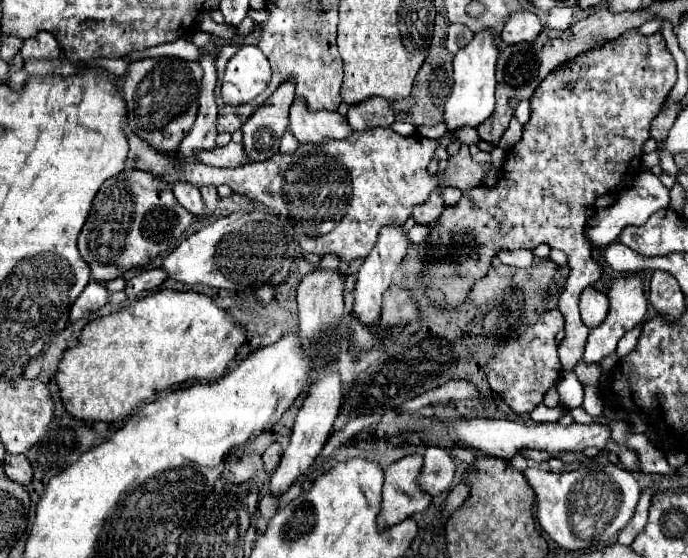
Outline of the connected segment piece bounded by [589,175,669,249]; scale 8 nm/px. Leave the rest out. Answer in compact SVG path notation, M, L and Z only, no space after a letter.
M639 175L615 201L615 205L597 209L597 213L589 219L589 243L595 249L603 249L611 245L625 225L643 225L655 211L669 207L669 189L655 175Z

